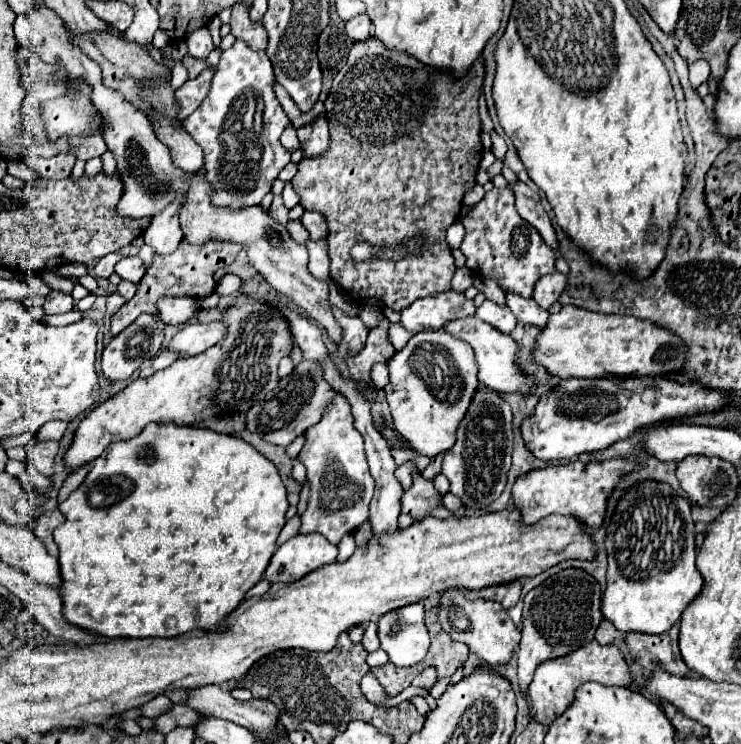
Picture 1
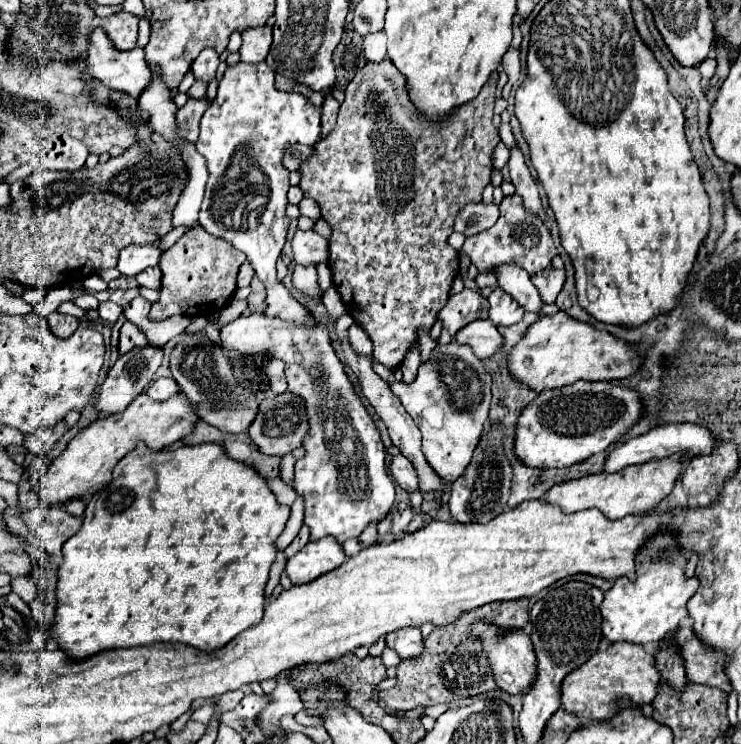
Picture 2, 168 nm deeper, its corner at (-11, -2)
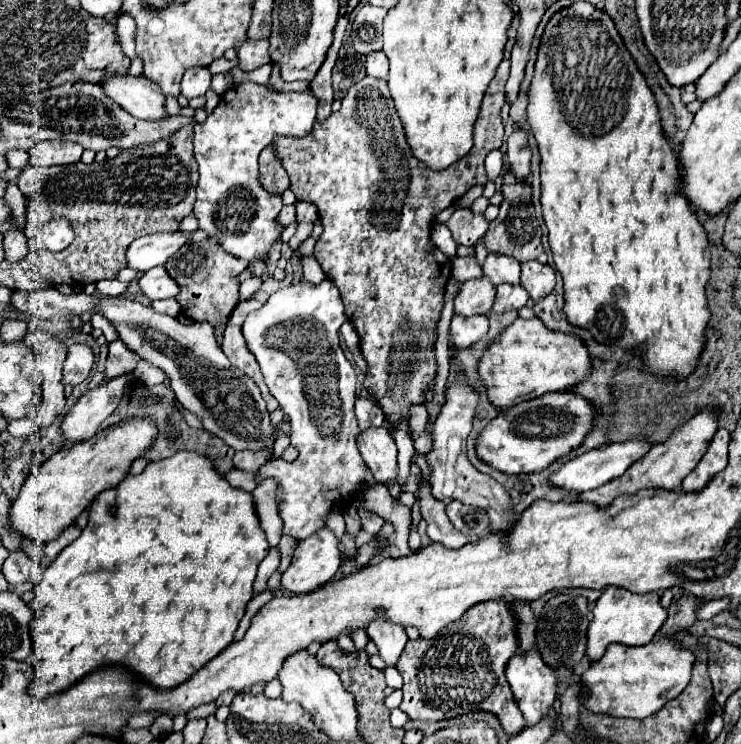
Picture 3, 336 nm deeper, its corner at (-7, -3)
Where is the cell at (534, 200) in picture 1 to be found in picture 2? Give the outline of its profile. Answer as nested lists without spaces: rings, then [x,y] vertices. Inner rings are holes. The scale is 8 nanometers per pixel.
[[[517,146],[511,148],[511,158],[509,158],[507,166],[509,166],[511,182],[517,188],[517,194],[523,198],[523,204],[527,206],[527,210],[535,212],[537,216],[543,216],[537,184],[535,184],[529,168],[525,164],[525,158],[523,158],[523,154],[521,154],[521,150]]]

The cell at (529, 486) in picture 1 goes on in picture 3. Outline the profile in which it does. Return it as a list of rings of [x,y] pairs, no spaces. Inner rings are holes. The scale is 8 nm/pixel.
[[[703,409],[695,417],[691,417],[679,431],[675,431],[665,443],[657,443],[651,447],[647,455],[643,455],[639,461],[635,461],[619,479],[613,479],[611,483],[605,483],[603,487],[595,491],[585,491],[583,495],[577,495],[581,501],[593,503],[595,507],[609,507],[615,497],[627,493],[635,495],[641,489],[665,489],[675,491],[681,481],[687,477],[687,473],[697,465],[701,455],[707,451],[709,439],[717,431],[717,411],[715,409]]]

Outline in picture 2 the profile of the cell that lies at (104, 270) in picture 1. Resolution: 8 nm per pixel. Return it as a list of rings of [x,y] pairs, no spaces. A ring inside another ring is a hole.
[[[141,244],[141,246],[127,246],[121,254],[119,254],[119,272],[123,276],[137,276],[139,272],[143,272],[149,266],[157,266],[159,264],[159,256],[161,250],[153,244]]]

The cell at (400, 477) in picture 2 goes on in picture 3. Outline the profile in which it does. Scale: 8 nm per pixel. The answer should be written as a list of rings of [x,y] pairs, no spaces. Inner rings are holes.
[[[367,429],[359,435],[359,451],[369,465],[373,477],[379,483],[395,481],[397,467],[397,449],[391,433],[385,429]]]

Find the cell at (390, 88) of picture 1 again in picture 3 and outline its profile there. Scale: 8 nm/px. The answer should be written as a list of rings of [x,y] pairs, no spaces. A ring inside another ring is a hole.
[[[505,59],[497,67],[495,79],[483,97],[481,113],[473,127],[475,133],[471,151],[443,171],[431,171],[429,167],[423,167],[415,155],[411,155],[411,147],[407,147],[403,123],[395,111],[387,81],[375,79],[371,75],[365,75],[359,83],[351,85],[349,93],[343,97],[341,109],[331,113],[331,117],[325,121],[317,121],[311,135],[303,139],[277,137],[273,141],[277,143],[279,157],[285,171],[289,173],[291,191],[295,193],[297,201],[309,201],[317,205],[323,233],[315,245],[315,259],[321,263],[325,275],[341,293],[345,315],[361,339],[361,353],[369,365],[369,375],[365,377],[363,385],[379,399],[379,405],[391,427],[395,427],[401,417],[409,419],[409,405],[423,401],[421,391],[431,387],[437,371],[433,345],[437,339],[437,321],[443,309],[443,287],[451,277],[451,259],[431,243],[429,223],[433,229],[435,217],[443,209],[453,207],[453,201],[457,201],[473,185],[487,183],[483,167],[485,155],[493,149],[499,149],[503,143],[503,123],[499,111],[505,101],[507,77],[509,61]]]

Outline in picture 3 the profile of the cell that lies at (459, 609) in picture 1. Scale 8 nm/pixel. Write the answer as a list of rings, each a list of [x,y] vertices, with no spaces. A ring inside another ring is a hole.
[[[527,651],[527,655],[515,655],[507,663],[507,683],[513,691],[515,703],[521,709],[527,725],[535,725],[551,707],[551,703],[557,699],[557,675],[543,663],[541,655],[537,651]]]

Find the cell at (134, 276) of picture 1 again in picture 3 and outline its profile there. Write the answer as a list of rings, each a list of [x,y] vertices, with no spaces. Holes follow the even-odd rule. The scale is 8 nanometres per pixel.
[[[153,267],[139,279],[139,289],[149,299],[169,299],[179,293],[177,283],[167,275],[165,267]]]

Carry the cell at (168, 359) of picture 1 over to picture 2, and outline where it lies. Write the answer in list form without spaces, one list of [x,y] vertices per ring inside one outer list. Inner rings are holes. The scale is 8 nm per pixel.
[[[233,300],[233,302],[229,302],[229,304],[225,306],[225,310],[221,312],[221,318],[219,318],[219,324],[217,324],[217,326],[221,328],[223,324],[239,318],[245,308],[247,308],[247,300]]]

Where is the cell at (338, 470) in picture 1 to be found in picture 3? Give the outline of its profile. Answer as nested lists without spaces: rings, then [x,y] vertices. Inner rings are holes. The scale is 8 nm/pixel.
[[[325,279],[321,285],[289,285],[273,293],[267,303],[251,311],[243,323],[243,339],[247,349],[255,355],[265,383],[271,395],[279,401],[281,409],[291,421],[291,445],[299,451],[295,461],[267,461],[259,475],[261,479],[273,477],[281,485],[283,501],[279,503],[279,515],[283,519],[283,533],[295,539],[307,539],[315,531],[325,527],[331,511],[347,505],[349,499],[361,491],[369,467],[359,455],[359,425],[355,417],[355,389],[357,377],[353,365],[347,361],[339,347],[339,327],[345,321],[343,301],[337,287],[331,279]]]

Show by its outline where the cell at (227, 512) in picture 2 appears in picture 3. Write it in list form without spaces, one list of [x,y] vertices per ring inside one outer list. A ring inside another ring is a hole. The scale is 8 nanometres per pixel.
[[[179,451],[173,457],[147,463],[143,473],[139,475],[125,475],[125,479],[93,499],[89,507],[89,523],[81,531],[79,539],[75,539],[69,547],[65,547],[55,561],[45,569],[45,575],[39,585],[33,588],[34,598],[28,604],[33,611],[33,651],[37,653],[35,665],[35,681],[31,683],[31,693],[37,699],[43,699],[47,695],[53,695],[57,691],[63,691],[77,683],[87,673],[103,667],[103,665],[123,665],[129,667],[139,677],[147,679],[147,683],[163,689],[171,689],[185,679],[189,679],[195,671],[199,671],[207,661],[211,661],[215,655],[219,655],[231,641],[239,627],[241,617],[245,615],[245,607],[253,597],[253,581],[257,577],[257,567],[261,559],[269,551],[269,541],[265,537],[265,531],[261,529],[257,509],[253,495],[241,489],[235,489],[229,485],[225,477],[211,467],[211,459],[205,455],[195,455],[191,451]]]

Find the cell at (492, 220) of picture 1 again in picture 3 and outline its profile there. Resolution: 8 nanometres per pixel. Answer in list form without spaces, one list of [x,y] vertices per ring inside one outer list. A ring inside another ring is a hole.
[[[511,173],[503,177],[503,203],[499,205],[499,215],[497,219],[491,221],[489,231],[485,233],[485,249],[487,253],[499,253],[513,257],[517,261],[529,261],[537,259],[543,253],[543,243],[541,243],[541,227],[535,217],[535,209],[531,205],[531,185],[517,181]]]

